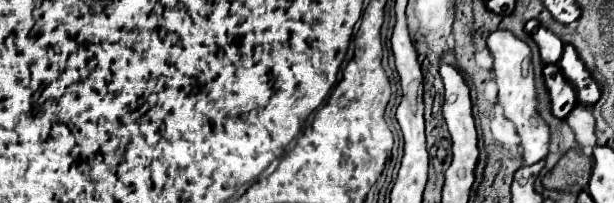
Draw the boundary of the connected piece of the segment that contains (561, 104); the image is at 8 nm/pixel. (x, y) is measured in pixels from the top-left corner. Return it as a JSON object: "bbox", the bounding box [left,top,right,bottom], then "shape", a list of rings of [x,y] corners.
{"bbox":[544,64,578,118],"shape":[[[550,64],[544,68],[544,82],[548,88],[552,114],[556,118],[566,118],[566,114],[578,104],[574,102],[574,86],[570,86],[566,78],[562,78],[562,72],[558,70],[556,64]]]}

